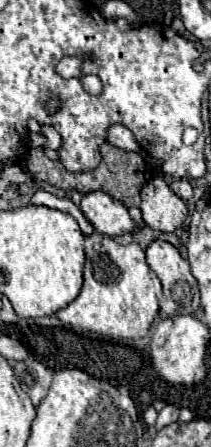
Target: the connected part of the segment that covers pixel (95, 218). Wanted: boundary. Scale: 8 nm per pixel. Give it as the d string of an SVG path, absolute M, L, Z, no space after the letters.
M101 190L85 194L81 200L81 210L87 216L87 220L95 226L95 230L107 236L137 232L137 224L131 220L127 208Z

